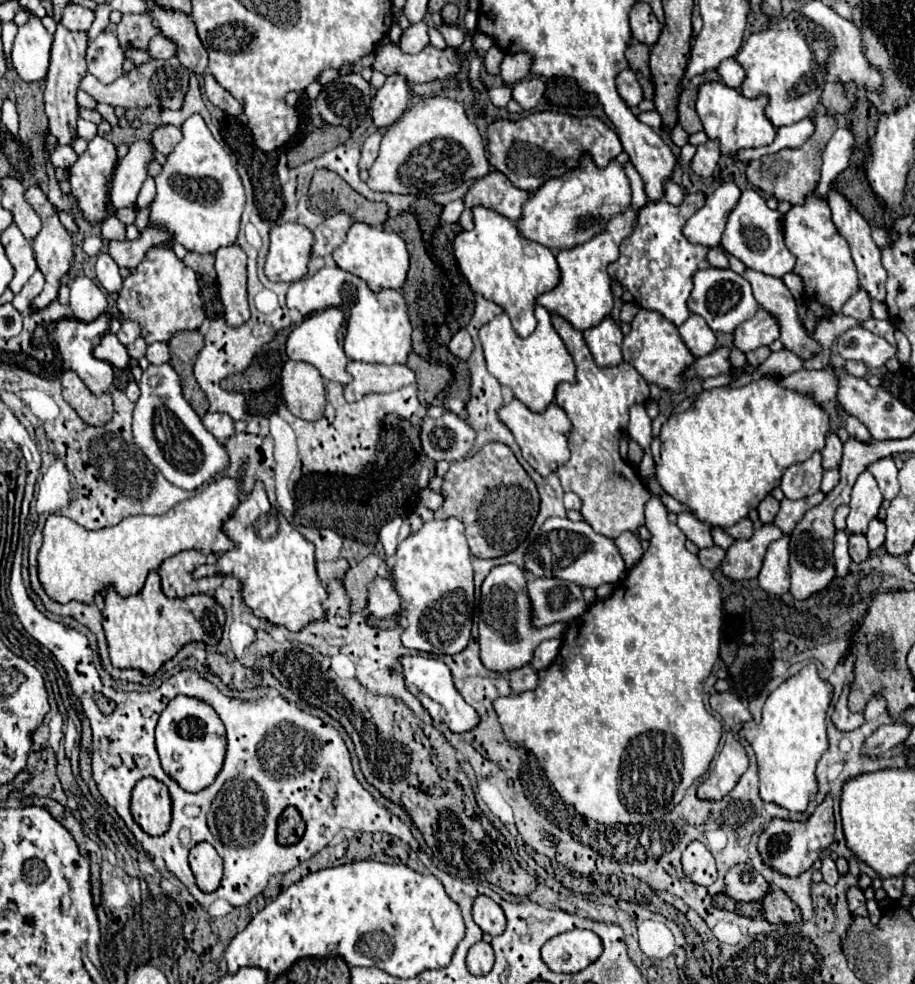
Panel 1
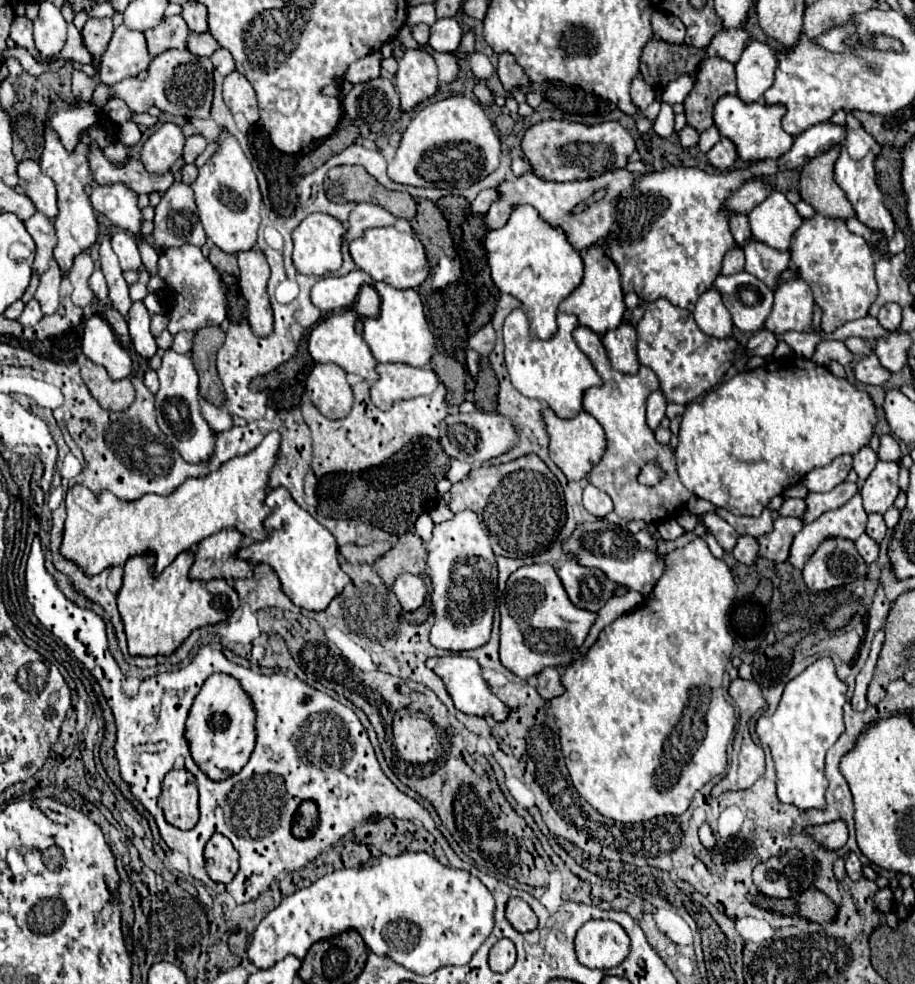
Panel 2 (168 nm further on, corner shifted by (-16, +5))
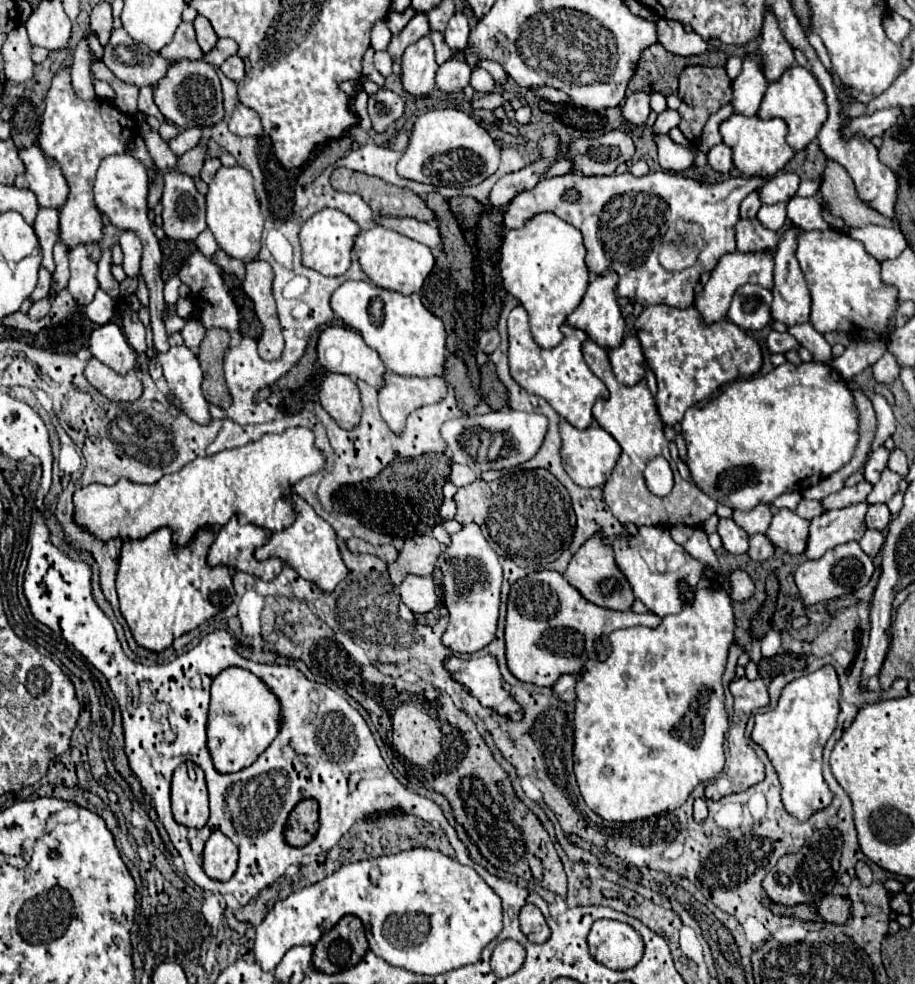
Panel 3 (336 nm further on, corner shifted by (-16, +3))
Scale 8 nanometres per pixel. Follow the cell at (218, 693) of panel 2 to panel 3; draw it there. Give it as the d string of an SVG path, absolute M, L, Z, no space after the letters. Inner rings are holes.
M230 666L212 682L212 700L208 716L208 748L214 768L222 774L238 772L250 766L278 736L282 728L282 706L278 696L250 670Z

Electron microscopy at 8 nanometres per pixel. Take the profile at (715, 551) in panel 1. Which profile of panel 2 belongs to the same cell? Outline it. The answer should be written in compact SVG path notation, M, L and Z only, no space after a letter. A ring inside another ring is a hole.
M740 536L734 550L732 550L734 558L742 564L752 564L758 558L758 542L752 536Z

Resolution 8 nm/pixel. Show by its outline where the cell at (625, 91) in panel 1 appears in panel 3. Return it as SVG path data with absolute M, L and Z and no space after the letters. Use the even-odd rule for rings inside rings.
M630 92L622 104L622 118L632 126L646 124L650 114L650 96L646 92Z

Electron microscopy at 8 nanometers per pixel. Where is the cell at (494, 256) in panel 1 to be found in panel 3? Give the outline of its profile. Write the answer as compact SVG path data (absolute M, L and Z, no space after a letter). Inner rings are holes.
M544 212L528 220L520 230L508 230L502 242L500 272L504 288L520 300L530 316L530 328L540 348L554 348L564 334L560 326L580 304L588 286L588 268L584 262L586 248L582 232L556 214Z

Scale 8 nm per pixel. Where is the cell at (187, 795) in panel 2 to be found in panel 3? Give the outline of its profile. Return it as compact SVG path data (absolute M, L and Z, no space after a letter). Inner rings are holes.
M182 764L172 776L174 820L188 828L202 828L208 822L208 790L204 772L196 764Z

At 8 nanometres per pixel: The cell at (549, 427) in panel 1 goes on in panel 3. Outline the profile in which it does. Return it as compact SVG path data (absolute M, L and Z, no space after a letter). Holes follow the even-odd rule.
M562 420L560 422L560 436L564 440L564 468L566 468L568 476L572 476L572 480L582 488L604 486L612 468L620 460L620 452L622 452L620 444L612 438L612 434L608 434L596 422L588 430L578 430L570 422Z

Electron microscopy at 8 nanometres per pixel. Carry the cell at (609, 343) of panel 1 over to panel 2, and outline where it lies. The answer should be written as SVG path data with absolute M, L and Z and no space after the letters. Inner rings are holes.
M622 322L616 330L608 330L602 336L604 348L612 366L624 374L636 374L640 368L636 356L636 328L628 322Z

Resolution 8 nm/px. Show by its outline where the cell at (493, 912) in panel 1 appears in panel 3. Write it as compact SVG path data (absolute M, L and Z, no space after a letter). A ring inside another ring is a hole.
M526 904L520 912L520 924L522 924L522 932L526 934L526 938L530 942L546 942L550 938L550 926L546 924L544 914L540 912L538 906L534 904Z

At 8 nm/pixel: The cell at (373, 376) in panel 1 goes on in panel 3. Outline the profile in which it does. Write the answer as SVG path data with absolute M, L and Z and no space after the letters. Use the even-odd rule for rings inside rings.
M392 372L384 374L384 388L378 390L378 398L380 398L380 414L386 420L388 428L400 436L406 424L406 418L422 406L428 404L436 404L446 396L446 382L444 378L406 378L406 376L396 376Z

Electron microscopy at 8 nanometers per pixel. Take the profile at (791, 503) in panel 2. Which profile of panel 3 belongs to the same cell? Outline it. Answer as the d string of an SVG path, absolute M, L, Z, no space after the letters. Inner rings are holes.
M806 498L796 508L796 514L802 516L802 518L806 518L806 520L812 520L812 518L820 516L822 512L826 512L826 510L822 508L822 504L818 500L806 500Z

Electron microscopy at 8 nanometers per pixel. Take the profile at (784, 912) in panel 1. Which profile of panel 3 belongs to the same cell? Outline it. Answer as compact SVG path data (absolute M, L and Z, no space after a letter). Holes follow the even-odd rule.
M832 894L826 896L820 902L818 914L822 916L824 922L830 922L830 924L846 924L848 918L850 918L850 900L846 898L846 918L844 918L844 898L842 896L832 896Z

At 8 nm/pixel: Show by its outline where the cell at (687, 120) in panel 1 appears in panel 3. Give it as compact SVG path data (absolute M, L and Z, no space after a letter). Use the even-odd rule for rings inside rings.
M690 66L684 68L680 74L680 88L678 88L678 96L682 100L682 106L678 108L682 122L680 122L680 130L682 134L690 140L690 142L698 142L702 128L706 124L706 120L710 118L710 114L718 112L724 104L732 102L732 80L728 80L726 70L724 68L706 68L706 66Z

